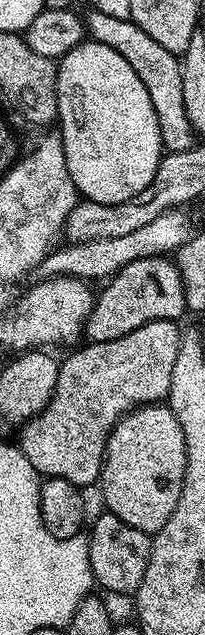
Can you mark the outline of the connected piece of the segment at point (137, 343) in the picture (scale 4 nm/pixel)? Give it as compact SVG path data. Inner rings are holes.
M173 319L149 321L133 329L133 333L125 333L125 337L117 337L104 343L88 342L87 347L73 352L67 360L64 358L59 364L57 385L47 402L47 408L22 424L20 431L23 432L17 438L17 445L29 459L29 465L33 465L40 476L64 479L80 489L87 489L90 483L98 484L107 438L114 429L115 422L137 407L159 405L167 399L181 338L179 326Z

